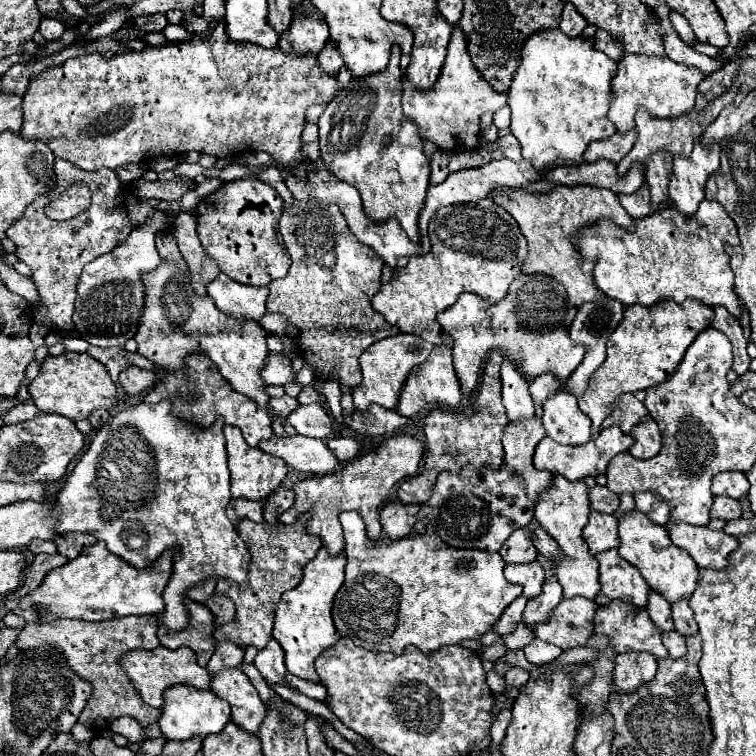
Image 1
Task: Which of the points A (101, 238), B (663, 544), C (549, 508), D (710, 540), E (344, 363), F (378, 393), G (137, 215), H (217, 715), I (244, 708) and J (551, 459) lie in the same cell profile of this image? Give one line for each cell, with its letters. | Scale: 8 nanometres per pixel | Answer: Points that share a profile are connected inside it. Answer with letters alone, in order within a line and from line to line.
A G
B
C
D
E
F
H
I
J

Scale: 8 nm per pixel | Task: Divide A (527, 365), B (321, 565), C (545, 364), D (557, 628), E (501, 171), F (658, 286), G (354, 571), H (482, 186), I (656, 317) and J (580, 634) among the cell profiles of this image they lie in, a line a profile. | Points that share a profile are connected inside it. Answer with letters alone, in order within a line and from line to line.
A C
B
D J
E H
F
G
I

